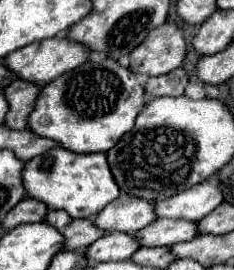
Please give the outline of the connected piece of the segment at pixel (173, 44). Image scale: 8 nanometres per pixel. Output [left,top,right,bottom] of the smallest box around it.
[129,25,185,77]

